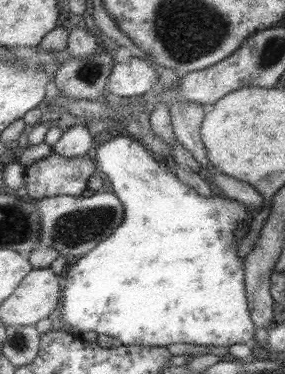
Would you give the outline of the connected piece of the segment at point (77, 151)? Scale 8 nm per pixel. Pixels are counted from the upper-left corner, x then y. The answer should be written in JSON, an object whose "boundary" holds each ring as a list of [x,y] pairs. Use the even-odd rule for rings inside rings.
{"boundary":[[[65,124],[63,135],[53,144],[54,154],[65,155],[66,158],[85,156],[94,146],[94,137],[84,124]]]}

